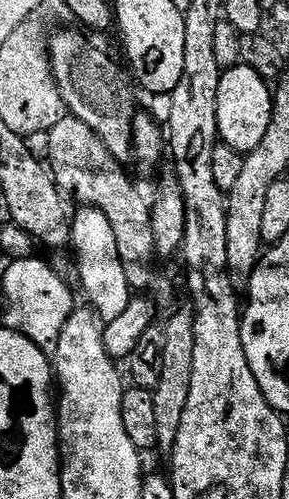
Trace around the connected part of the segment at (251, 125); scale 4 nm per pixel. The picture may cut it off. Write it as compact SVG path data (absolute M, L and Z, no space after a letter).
M244 65L222 70L217 94L217 133L220 142L226 143L244 157L255 150L259 141L263 141L272 116L273 91L263 76Z

